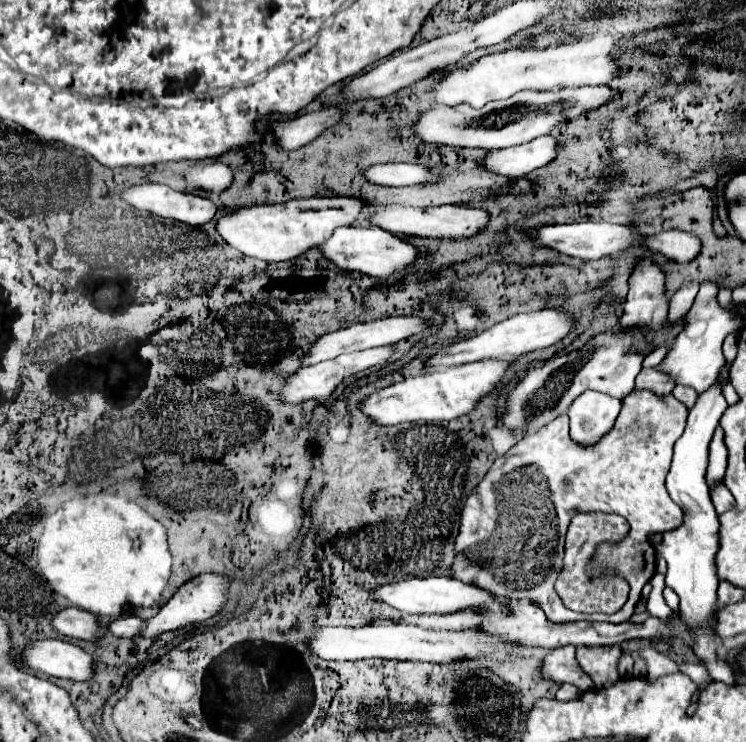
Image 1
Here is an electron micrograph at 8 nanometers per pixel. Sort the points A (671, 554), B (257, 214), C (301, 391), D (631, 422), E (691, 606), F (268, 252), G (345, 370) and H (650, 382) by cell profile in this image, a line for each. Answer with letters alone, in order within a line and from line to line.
A E
B F
C G
D
H

